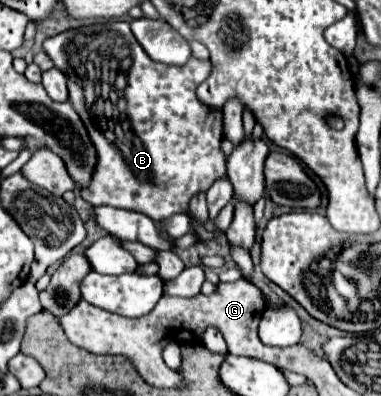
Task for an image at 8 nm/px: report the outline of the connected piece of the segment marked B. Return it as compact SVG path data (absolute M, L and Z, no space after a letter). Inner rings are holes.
M110 21L110 23L94 23L94 25L84 25L84 27L78 27L78 29L68 29L68 31L62 31L54 37L48 37L44 41L44 51L48 53L48 57L54 61L56 69L60 69L66 79L68 79L68 99L74 107L76 113L80 113L82 117L82 123L86 125L86 131L90 133L90 139L94 141L94 149L98 153L98 169L94 169L94 177L90 179L90 185L86 185L86 189L80 189L80 195L84 201L88 201L90 205L98 207L98 205L110 205L110 207L118 207L118 209L130 209L130 211L138 211L138 213L144 213L148 217L152 217L154 221L160 221L160 219L168 219L172 217L174 213L184 213L188 211L188 203L190 203L190 197L200 193L200 191L206 191L214 179L226 175L226 157L220 149L220 143L222 143L222 111L220 109L206 109L206 105L200 103L200 99L196 97L196 87L210 75L210 61L206 59L196 59L196 57L190 57L190 61L186 65L166 65L166 63L156 63L152 61L144 49L140 47L140 43L134 39L132 31L130 31L130 23L124 23L124 21ZM116 55L130 55L132 59L132 65L130 69L126 71L126 87L124 89L116 89Z

